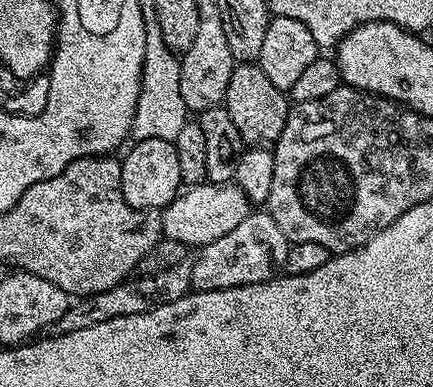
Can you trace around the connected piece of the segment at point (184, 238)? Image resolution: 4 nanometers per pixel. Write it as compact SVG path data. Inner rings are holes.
M235 183L194 185L177 193L175 199L162 210L160 218L164 228L163 236L189 247L203 247L234 231L234 227L238 227L238 223L242 223L249 212L250 202Z

